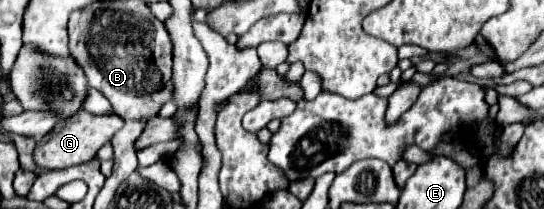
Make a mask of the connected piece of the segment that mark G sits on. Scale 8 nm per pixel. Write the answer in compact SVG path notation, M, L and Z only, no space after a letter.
M79 110L75 116L71 116L65 122L57 122L55 128L45 134L35 150L33 150L33 158L35 158L35 166L37 168L45 168L45 170L65 170L83 162L89 162L97 156L99 148L109 142L117 130L123 128L123 120L117 118L115 114L111 116L93 116L85 110Z

